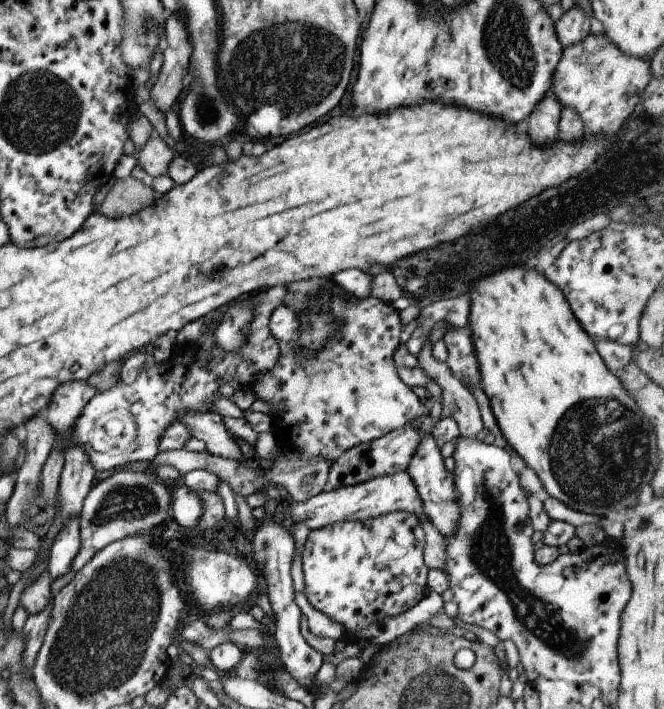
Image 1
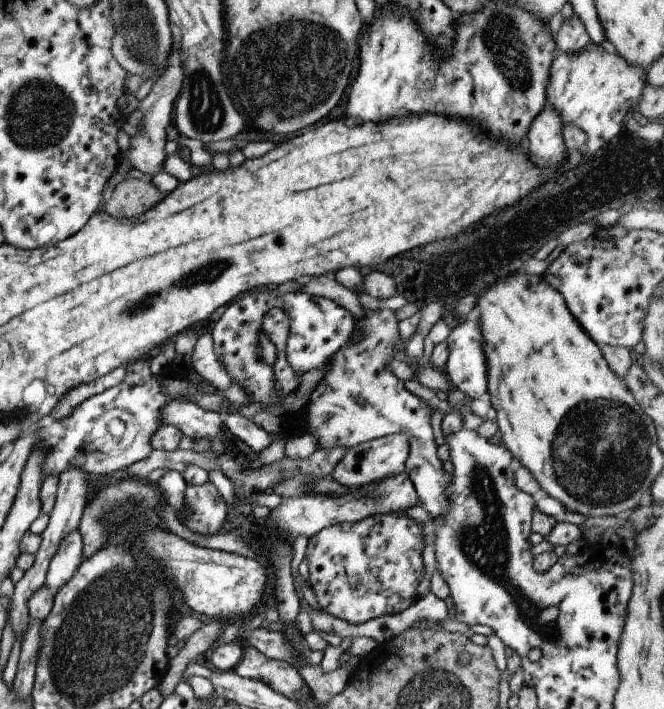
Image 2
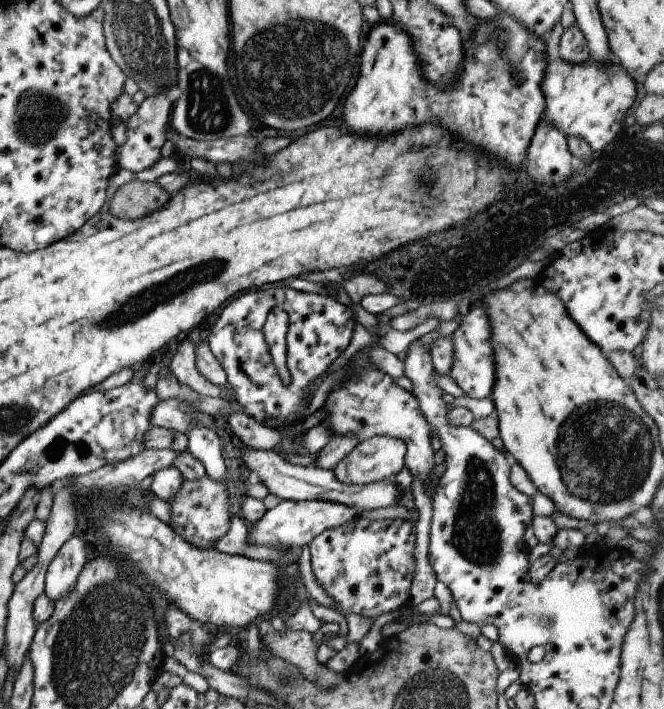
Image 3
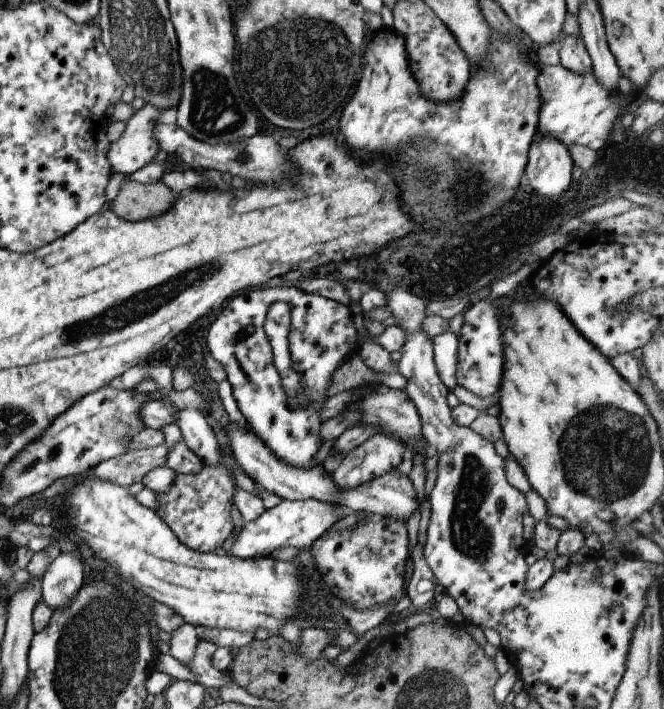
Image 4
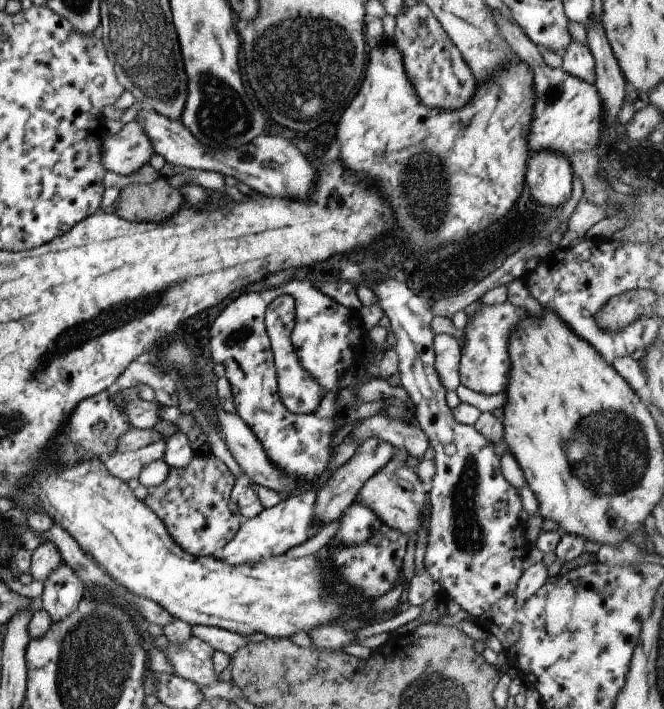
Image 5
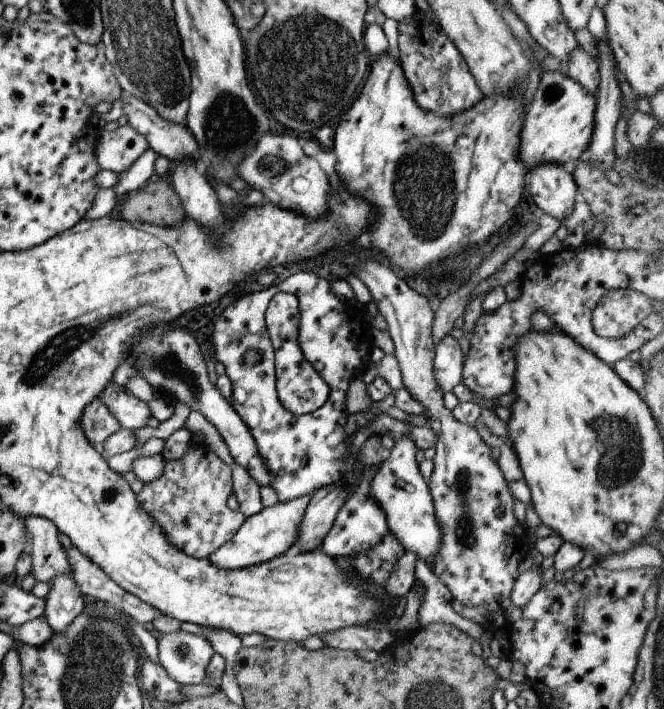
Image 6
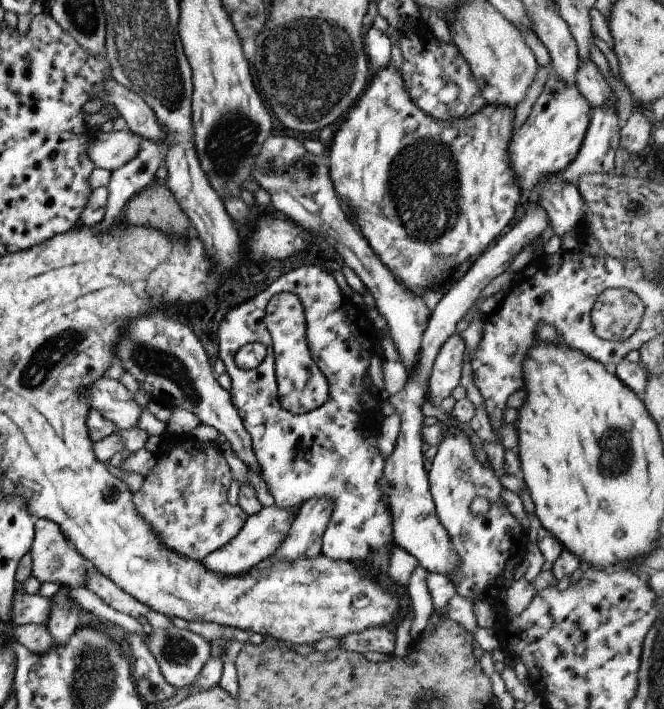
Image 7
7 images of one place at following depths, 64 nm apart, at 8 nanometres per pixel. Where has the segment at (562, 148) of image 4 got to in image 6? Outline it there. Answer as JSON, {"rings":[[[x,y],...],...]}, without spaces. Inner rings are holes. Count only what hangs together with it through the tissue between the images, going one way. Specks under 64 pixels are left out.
{"rings":[[[538,164],[526,174],[526,188],[545,212],[565,220],[572,214],[579,193],[570,166]]]}

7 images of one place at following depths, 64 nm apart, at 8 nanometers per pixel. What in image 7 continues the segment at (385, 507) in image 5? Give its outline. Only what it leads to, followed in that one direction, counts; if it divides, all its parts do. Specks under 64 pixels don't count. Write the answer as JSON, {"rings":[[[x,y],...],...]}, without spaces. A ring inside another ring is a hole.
{"rings":[[[535,197],[535,203],[528,208],[528,212],[516,223],[516,226],[503,233],[494,244],[490,245],[488,250],[473,263],[463,278],[459,282],[451,284],[452,290],[440,298],[431,314],[422,342],[420,342],[422,346],[420,346],[418,362],[412,370],[412,376],[408,378],[406,386],[398,394],[388,395],[387,400],[400,416],[401,429],[393,452],[385,458],[384,472],[382,472],[382,478],[378,484],[384,490],[384,494],[388,496],[388,508],[392,512],[393,544],[412,554],[418,560],[419,565],[428,572],[439,572],[450,578],[458,572],[458,568],[462,564],[456,550],[452,548],[452,542],[450,542],[446,528],[438,520],[436,505],[430,490],[429,475],[424,470],[426,458],[422,452],[422,444],[424,443],[422,428],[425,427],[422,404],[428,400],[428,383],[434,360],[442,348],[442,344],[456,332],[458,322],[466,316],[466,312],[477,301],[482,288],[486,288],[496,276],[510,270],[512,260],[528,244],[536,240],[548,228],[548,224],[551,224],[549,216],[544,208],[537,203]]]}

